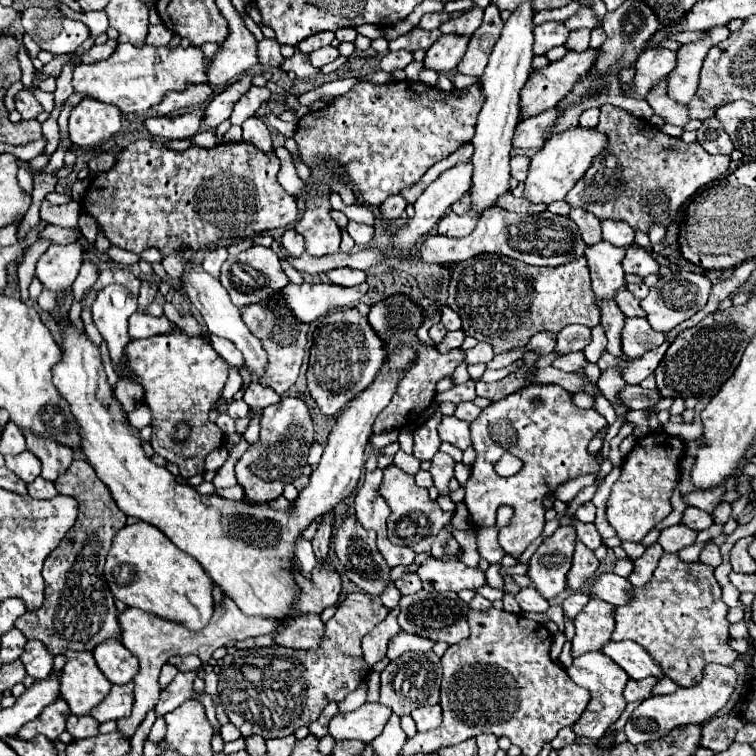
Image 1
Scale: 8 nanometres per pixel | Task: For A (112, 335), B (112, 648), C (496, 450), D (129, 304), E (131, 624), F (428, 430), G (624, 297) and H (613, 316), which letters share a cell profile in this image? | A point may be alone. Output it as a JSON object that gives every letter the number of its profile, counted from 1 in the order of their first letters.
{"A":1,"B":2,"C":3,"D":1,"E":4,"F":5,"G":6,"H":7}

